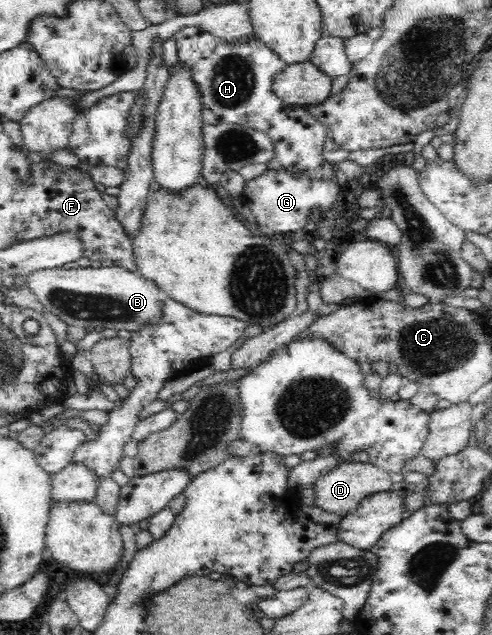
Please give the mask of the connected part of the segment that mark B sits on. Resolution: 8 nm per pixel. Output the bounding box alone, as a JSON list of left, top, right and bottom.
[26,263,168,332]

